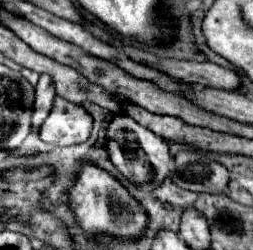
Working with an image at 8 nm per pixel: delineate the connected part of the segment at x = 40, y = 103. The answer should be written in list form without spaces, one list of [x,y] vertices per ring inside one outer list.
[[[41,74],[39,82],[35,86],[35,114],[33,114],[33,128],[39,128],[43,124],[43,120],[47,118],[53,98],[55,98],[55,90],[53,90],[53,80],[49,78],[49,74]]]

